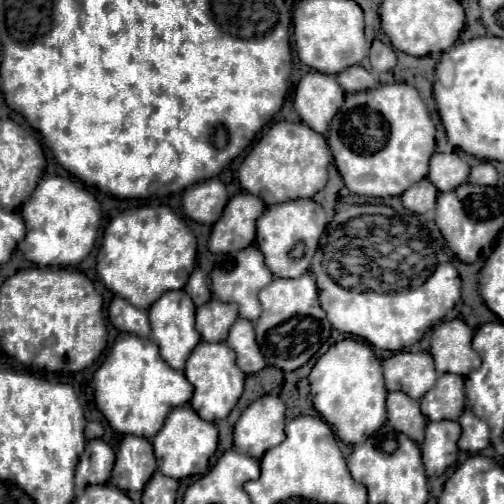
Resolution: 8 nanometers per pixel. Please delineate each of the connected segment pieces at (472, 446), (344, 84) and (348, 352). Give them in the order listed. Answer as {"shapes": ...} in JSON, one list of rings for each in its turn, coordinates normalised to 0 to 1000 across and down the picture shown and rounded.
{"shapes":[[[[925,812],[913,823],[913,847],[917,847],[917,863],[909,875],[909,891],[913,895],[929,895],[929,899],[948,899],[960,887],[972,883],[968,871],[968,839],[952,827],[944,827],[933,812]]],[[[698,129],[698,137],[683,137],[683,145],[671,145],[667,157],[675,161],[675,173],[687,185],[706,185],[706,181],[726,181],[750,169],[746,149],[730,145],[718,129]]],[[[683,673],[663,681],[615,740],[615,788],[623,812],[663,851],[663,859],[690,883],[722,879],[766,835],[766,768],[758,748],[758,724],[746,712],[738,688],[710,673]]]]}

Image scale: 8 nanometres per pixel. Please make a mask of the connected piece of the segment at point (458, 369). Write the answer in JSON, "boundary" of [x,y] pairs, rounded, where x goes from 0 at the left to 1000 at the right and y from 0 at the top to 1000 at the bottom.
{"boundary":[[[877,637],[857,653],[853,704],[861,708],[865,736],[929,744],[948,716],[948,700],[937,692],[940,657],[917,637]]]}

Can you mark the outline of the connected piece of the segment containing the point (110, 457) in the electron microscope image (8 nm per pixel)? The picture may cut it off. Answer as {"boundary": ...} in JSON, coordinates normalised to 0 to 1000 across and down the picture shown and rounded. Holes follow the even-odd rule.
{"boundary":[[[183,871],[183,875],[175,875],[171,895],[167,895],[167,911],[159,911],[159,919],[155,919],[155,938],[151,938],[151,962],[155,962],[155,974],[159,974],[163,966],[171,966],[171,962],[214,958],[218,935],[222,935],[222,927],[226,927],[226,891],[222,891],[214,879],[206,879],[202,871]],[[163,915],[175,915],[171,938],[159,931],[159,919],[163,919]]]}

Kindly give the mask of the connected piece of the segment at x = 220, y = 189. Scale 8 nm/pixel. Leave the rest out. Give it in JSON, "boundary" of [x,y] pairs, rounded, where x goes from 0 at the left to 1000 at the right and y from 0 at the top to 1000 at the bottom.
{"boundary":[[[421,351],[365,379],[361,415],[381,438],[421,446],[437,435],[448,399],[452,399],[452,383],[444,363],[433,351]]]}

